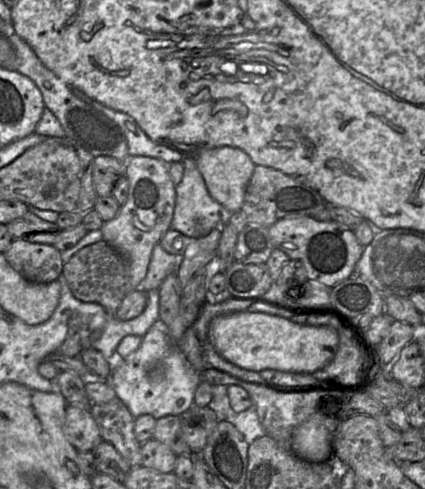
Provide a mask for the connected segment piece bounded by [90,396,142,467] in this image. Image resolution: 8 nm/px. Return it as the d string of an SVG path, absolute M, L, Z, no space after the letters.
M117 396L103 404L93 404L90 412L98 424L101 437L111 443L131 467L142 465L142 444L134 434L135 419L127 406Z

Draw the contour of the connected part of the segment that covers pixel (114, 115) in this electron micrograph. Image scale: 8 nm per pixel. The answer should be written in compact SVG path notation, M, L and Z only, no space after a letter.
M93 99L92 101L93 106L91 105L91 107L104 114L120 129L128 145L129 158L147 156L158 159L168 165L183 160L185 156L183 153L175 148L152 141L129 115L108 108Z

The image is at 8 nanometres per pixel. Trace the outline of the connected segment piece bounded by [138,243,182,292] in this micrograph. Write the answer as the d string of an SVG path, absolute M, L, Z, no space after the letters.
M157 243L152 250L146 277L138 289L148 292L152 289L159 289L163 280L172 273L177 273L182 256L168 253L160 243Z

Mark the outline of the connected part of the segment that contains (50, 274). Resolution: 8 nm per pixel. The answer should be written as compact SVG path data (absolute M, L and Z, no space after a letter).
M15 239L4 255L14 270L33 283L47 284L62 274L61 252L50 244Z

